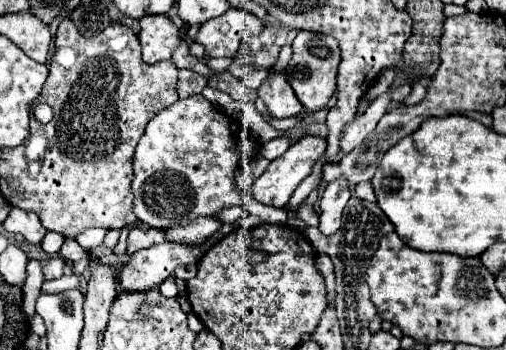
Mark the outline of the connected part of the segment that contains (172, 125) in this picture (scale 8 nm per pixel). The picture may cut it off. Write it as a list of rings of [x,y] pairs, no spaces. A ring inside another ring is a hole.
[[[193,95],[187,99],[179,99],[171,107],[159,111],[145,127],[145,133],[141,135],[135,155],[133,155],[133,169],[135,169],[135,181],[133,181],[133,193],[135,193],[135,215],[145,225],[155,229],[167,229],[175,225],[187,225],[197,217],[209,217],[215,215],[223,207],[241,205],[247,207],[251,215],[258,215],[263,223],[287,224],[287,212],[285,208],[267,207],[249,197],[247,191],[239,191],[235,187],[235,175],[239,169],[242,152],[238,142],[233,137],[233,121],[219,111],[213,103],[209,103],[203,95]]]

